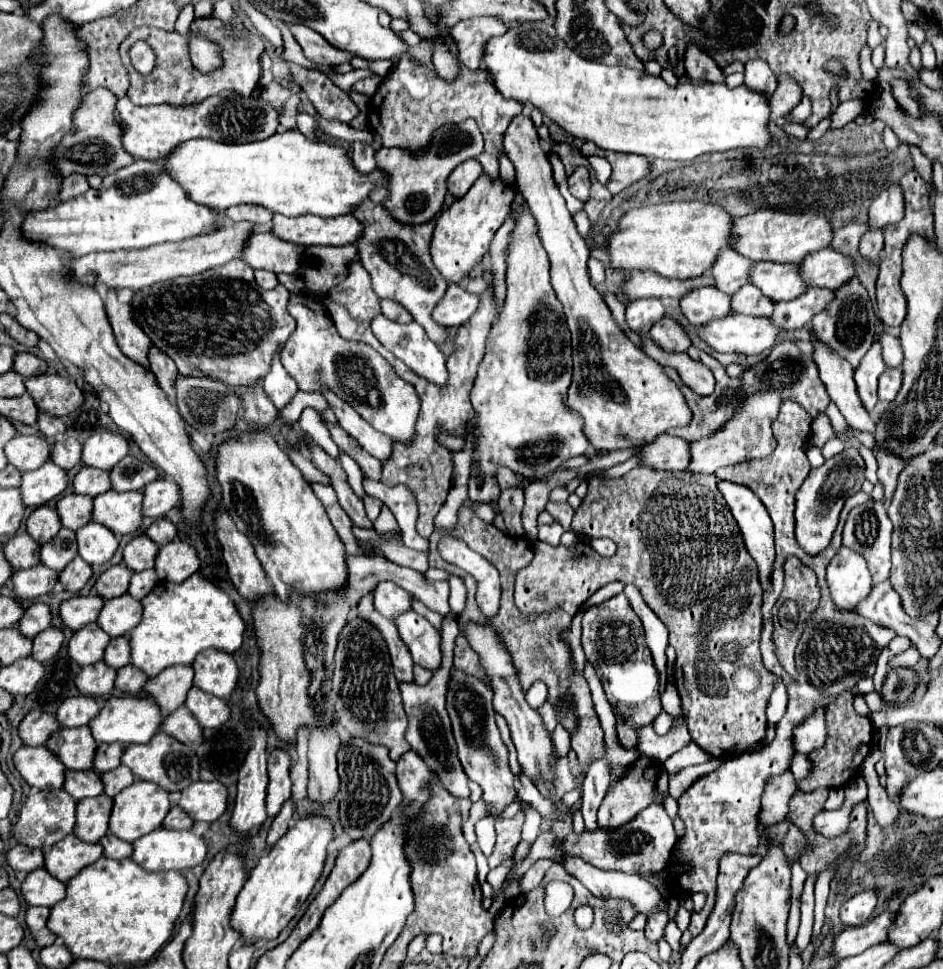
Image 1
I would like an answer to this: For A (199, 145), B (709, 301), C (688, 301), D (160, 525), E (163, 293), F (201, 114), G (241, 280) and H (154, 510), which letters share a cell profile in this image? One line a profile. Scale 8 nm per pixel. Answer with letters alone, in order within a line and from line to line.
A
B C
D
E G
F
H

